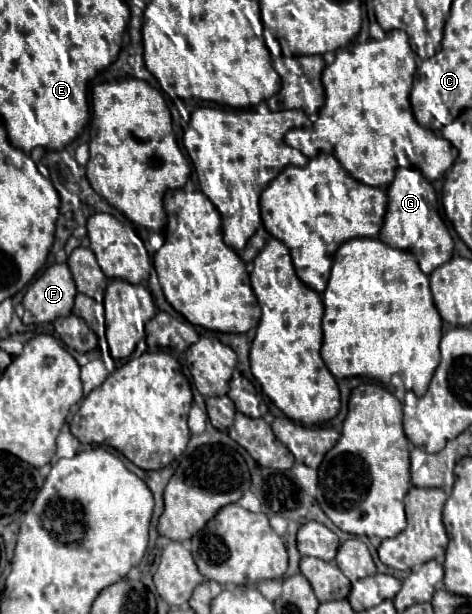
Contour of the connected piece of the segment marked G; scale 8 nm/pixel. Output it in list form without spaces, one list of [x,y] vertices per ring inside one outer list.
[[[400,168],[396,172],[394,182],[388,186],[388,212],[384,217],[384,226],[380,230],[380,240],[392,248],[400,248],[400,250],[408,250],[412,252],[418,262],[420,262],[420,270],[430,274],[434,268],[442,266],[444,262],[448,262],[452,258],[452,250],[454,250],[454,242],[452,236],[444,224],[444,220],[440,218],[438,212],[438,197],[432,184],[420,174],[420,170],[416,168]]]

